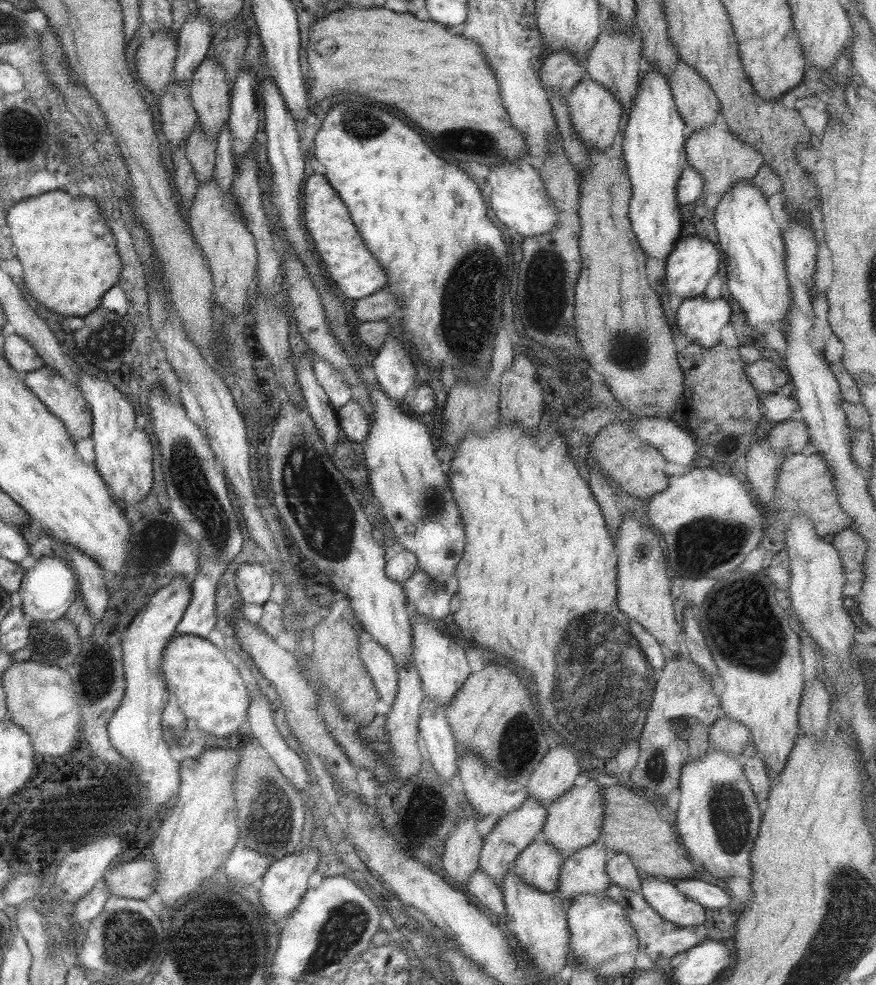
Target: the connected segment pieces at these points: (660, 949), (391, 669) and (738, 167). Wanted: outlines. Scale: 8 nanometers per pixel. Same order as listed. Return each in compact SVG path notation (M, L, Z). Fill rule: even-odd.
M609 881L609 885L607 885L604 892L607 893L607 897L611 897L615 903L619 903L623 907L623 912L629 923L631 923L631 928L635 931L638 940L638 951L647 954L652 962L655 962L658 958L672 958L677 952L692 948L698 943L697 940L701 940L701 938L697 938L694 928L680 927L662 919L645 902L638 891L623 889Z
M359 633L357 653L363 667L372 680L378 700L387 706L392 706L397 695L397 668L393 657L377 644L367 633Z
M719 118L711 125L693 131L684 144L685 160L687 165L695 169L701 179L703 179L703 188L701 196L709 198L715 193L717 196L727 193L737 181L751 179L751 183L768 198L771 194L777 194L781 190L781 180L767 165L763 164L761 153L741 139L738 139L727 129L724 122Z

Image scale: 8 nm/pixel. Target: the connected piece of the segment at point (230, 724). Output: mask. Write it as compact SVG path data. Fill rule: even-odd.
M191 635L171 636L161 656L161 675L169 696L176 701L190 727L210 737L233 737L246 719L250 706L248 690L237 668L205 638Z

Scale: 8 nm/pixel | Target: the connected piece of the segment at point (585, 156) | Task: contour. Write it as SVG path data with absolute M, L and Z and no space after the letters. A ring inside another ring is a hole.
M551 93L548 98L550 108L552 110L552 116L554 118L554 128L557 130L560 145L565 151L565 158L573 165L573 169L577 171L578 188L579 188L579 200L577 207L578 222L580 230L578 233L578 249L580 254L580 272L574 286L574 307L573 307L573 327L574 338L577 340L580 352L583 353L584 360L586 360L589 366L599 375L601 375L602 381L607 385L613 398L629 413L635 417L659 417L665 418L671 414L671 410L678 406L681 398L681 393L684 393L683 374L678 366L676 358L676 349L673 344L673 336L671 335L670 326L667 325L665 317L663 315L663 309L659 303L659 298L655 291L649 287L645 274L645 254L641 252L641 249L637 247L634 235L631 233L630 223L627 217L628 203L630 199L631 185L627 180L626 174L623 171L623 162L617 158L609 158L601 151L587 150L583 141L579 139L573 125L571 125L571 117L569 117L569 109L567 109L567 103L565 103L565 97L561 97L555 93Z

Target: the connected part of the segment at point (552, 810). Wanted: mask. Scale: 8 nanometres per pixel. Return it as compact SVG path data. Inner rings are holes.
M592 775L583 786L577 787L573 784L565 793L547 803L541 836L549 845L553 845L559 851L561 858L564 859L573 854L573 851L600 841L602 820L603 799L601 799L601 787Z

